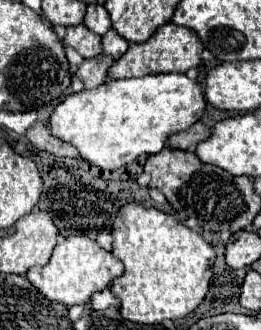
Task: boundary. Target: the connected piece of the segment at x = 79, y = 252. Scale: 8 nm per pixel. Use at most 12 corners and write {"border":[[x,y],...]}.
{"border":[[84,235],[56,245],[28,281],[68,307],[88,303],[124,265]]}

